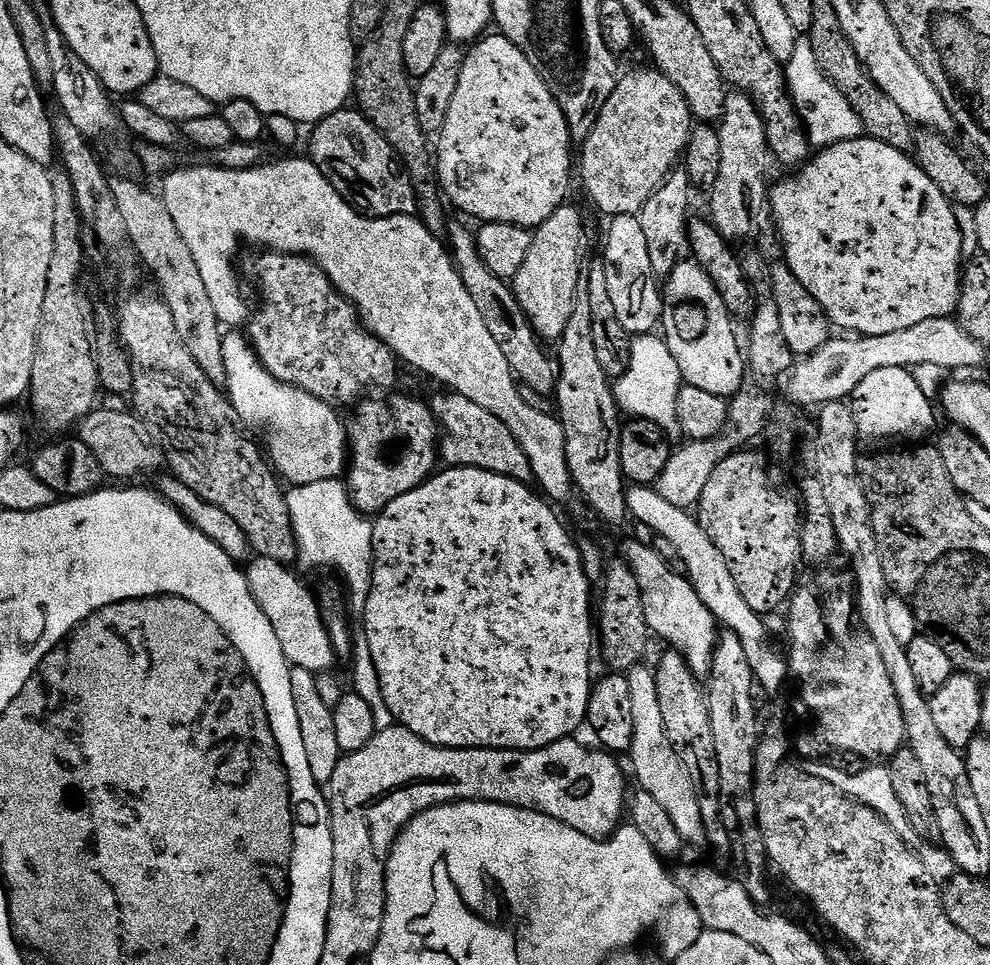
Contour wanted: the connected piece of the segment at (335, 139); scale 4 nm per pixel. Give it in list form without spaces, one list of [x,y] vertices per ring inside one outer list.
[[[341,110],[324,117],[319,124],[311,129],[312,132],[312,153],[310,159],[313,164],[326,174],[326,178],[342,194],[342,198],[358,212],[365,216],[403,216],[417,211],[416,207],[416,185],[408,177],[404,164],[400,161],[396,151],[386,142],[386,138],[379,130],[368,121],[364,113],[359,110]]]

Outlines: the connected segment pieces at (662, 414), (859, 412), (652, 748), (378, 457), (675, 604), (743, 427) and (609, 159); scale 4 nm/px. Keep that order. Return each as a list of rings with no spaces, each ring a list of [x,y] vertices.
[[[663,335],[635,337],[630,350],[630,366],[626,374],[619,376],[614,384],[616,406],[621,413],[638,420],[654,422],[669,437],[679,437],[682,432],[678,420],[678,394],[681,387],[678,362],[674,362],[674,354],[670,354],[670,346],[664,341]]]
[[[887,368],[886,370],[874,370],[874,374],[866,374],[862,382],[852,391],[850,407],[856,422],[857,437],[868,440],[904,440],[900,442],[920,442],[923,436],[932,432],[936,424],[936,412],[924,393],[924,388],[915,380],[913,373],[906,368]]]
[[[637,666],[627,672],[630,682],[630,710],[634,714],[634,742],[630,759],[632,772],[636,775],[639,791],[653,796],[667,817],[674,824],[685,845],[703,845],[706,841],[706,830],[702,826],[702,813],[698,807],[698,797],[690,786],[690,774],[682,766],[674,746],[666,738],[666,722],[662,722],[662,706],[658,702],[656,674],[651,667]]]
[[[396,396],[389,404],[364,398],[354,411],[352,421],[346,424],[350,445],[346,483],[359,512],[379,514],[394,498],[414,490],[433,475],[438,464],[438,425],[431,407],[412,396]]]
[[[636,538],[630,540],[622,552],[622,559],[638,580],[649,633],[653,637],[661,636],[669,649],[679,652],[696,677],[707,677],[708,667],[712,665],[712,650],[716,647],[718,621],[712,617],[712,611],[702,602],[702,598],[698,598],[687,575],[672,569],[655,553],[651,543]]]
[[[741,390],[731,397],[728,406],[728,422],[726,434],[721,434],[709,440],[688,440],[684,445],[673,451],[670,462],[666,462],[666,470],[656,479],[656,492],[666,498],[666,502],[679,508],[695,509],[702,498],[702,490],[706,490],[706,482],[710,482],[710,474],[718,470],[718,462],[727,456],[741,451],[751,440],[756,440],[764,432],[764,424],[769,423],[774,410],[774,400],[764,392],[748,392]]]
[[[648,68],[617,79],[614,94],[602,106],[594,130],[582,142],[584,153],[578,156],[579,179],[584,179],[593,206],[608,218],[640,213],[650,194],[677,167],[694,127],[682,90],[660,71]]]

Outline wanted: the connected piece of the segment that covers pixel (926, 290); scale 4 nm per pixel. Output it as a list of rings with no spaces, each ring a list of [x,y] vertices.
[[[861,138],[858,140],[847,140],[846,142],[838,142],[831,144],[828,148],[821,148],[815,153],[796,172],[793,176],[788,176],[785,180],[780,180],[771,185],[770,188],[770,216],[776,219],[776,228],[780,231],[780,240],[784,243],[783,263],[787,264],[789,270],[794,274],[794,278],[798,278],[798,282],[802,282],[802,286],[806,286],[806,290],[810,290],[810,294],[814,294],[814,298],[818,302],[818,306],[822,306],[822,310],[827,314],[829,321],[833,325],[836,324],[840,328],[845,328],[845,333],[861,336],[877,336],[878,334],[894,334],[898,330],[907,330],[910,326],[918,326],[918,322],[926,322],[926,318],[949,318],[955,313],[958,302],[960,301],[960,282],[962,279],[962,261],[964,256],[964,236],[960,233],[960,220],[956,217],[957,209],[951,200],[947,200],[942,194],[942,190],[938,190],[938,186],[934,186],[934,182],[930,182],[930,178],[926,178],[926,174],[920,169],[920,165],[909,153],[894,150],[894,146],[886,146],[886,142],[878,142],[871,138]]]

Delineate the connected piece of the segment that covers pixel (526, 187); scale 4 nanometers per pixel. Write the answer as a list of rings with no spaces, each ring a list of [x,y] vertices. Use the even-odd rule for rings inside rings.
[[[485,35],[467,49],[462,78],[458,78],[458,90],[454,93],[454,99],[450,101],[450,114],[446,114],[446,122],[438,134],[438,140],[440,140],[440,145],[435,145],[434,163],[443,195],[447,197],[450,204],[450,199],[452,199],[451,207],[453,209],[455,209],[454,207],[461,208],[466,215],[473,216],[476,222],[510,222],[514,226],[535,230],[540,227],[542,222],[546,222],[546,218],[550,218],[550,214],[554,214],[554,210],[558,210],[569,199],[568,183],[571,182],[572,176],[574,180],[574,152],[572,156],[574,141],[568,130],[568,123],[554,94],[550,94],[550,90],[544,79],[538,74],[538,70],[534,70],[530,58],[526,58],[526,54],[522,54],[522,50],[518,50],[518,46],[504,36]]]

